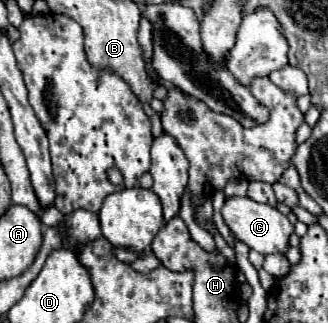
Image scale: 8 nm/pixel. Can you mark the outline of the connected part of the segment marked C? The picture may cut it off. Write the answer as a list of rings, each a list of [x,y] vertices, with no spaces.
[[[227,197],[225,203],[223,203],[223,207],[221,207],[221,215],[223,215],[225,225],[231,229],[231,233],[239,241],[243,241],[249,249],[255,249],[255,251],[259,251],[263,255],[285,253],[287,251],[289,235],[293,231],[293,225],[275,207],[257,203],[257,201],[249,199],[249,197]]]

